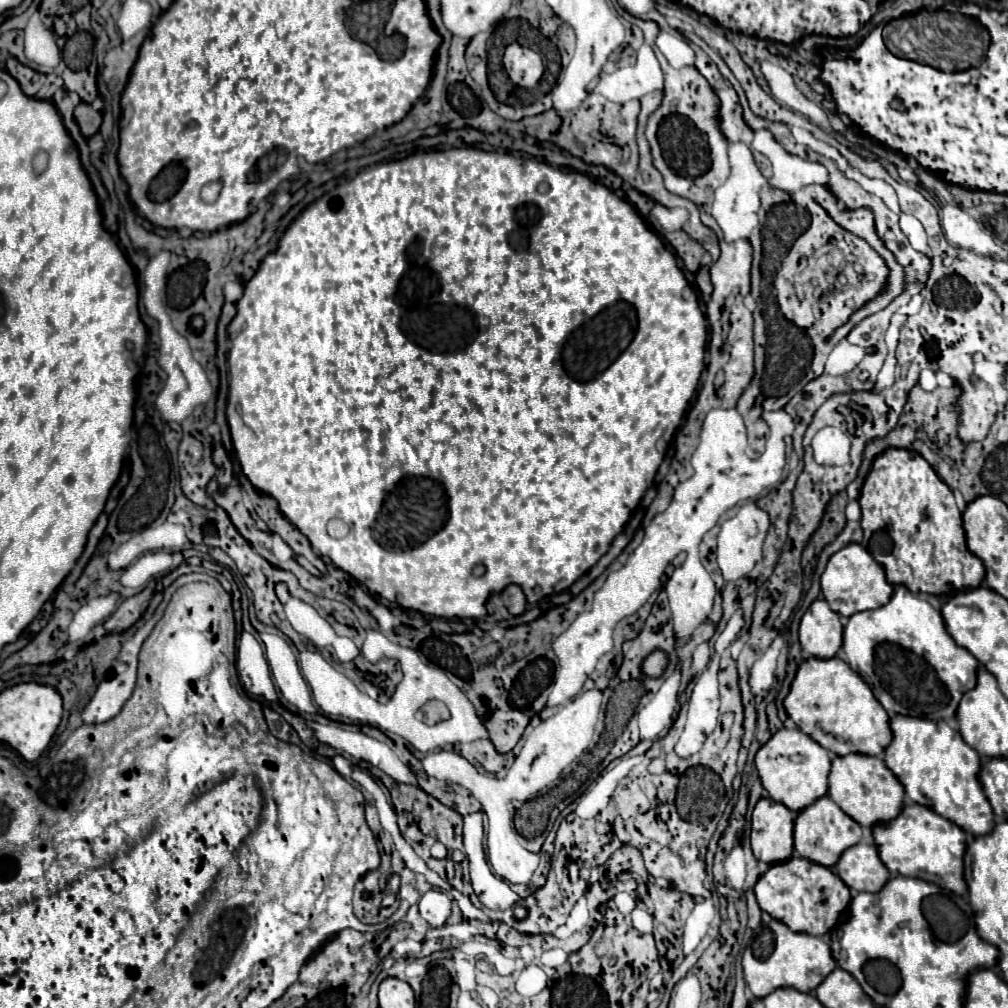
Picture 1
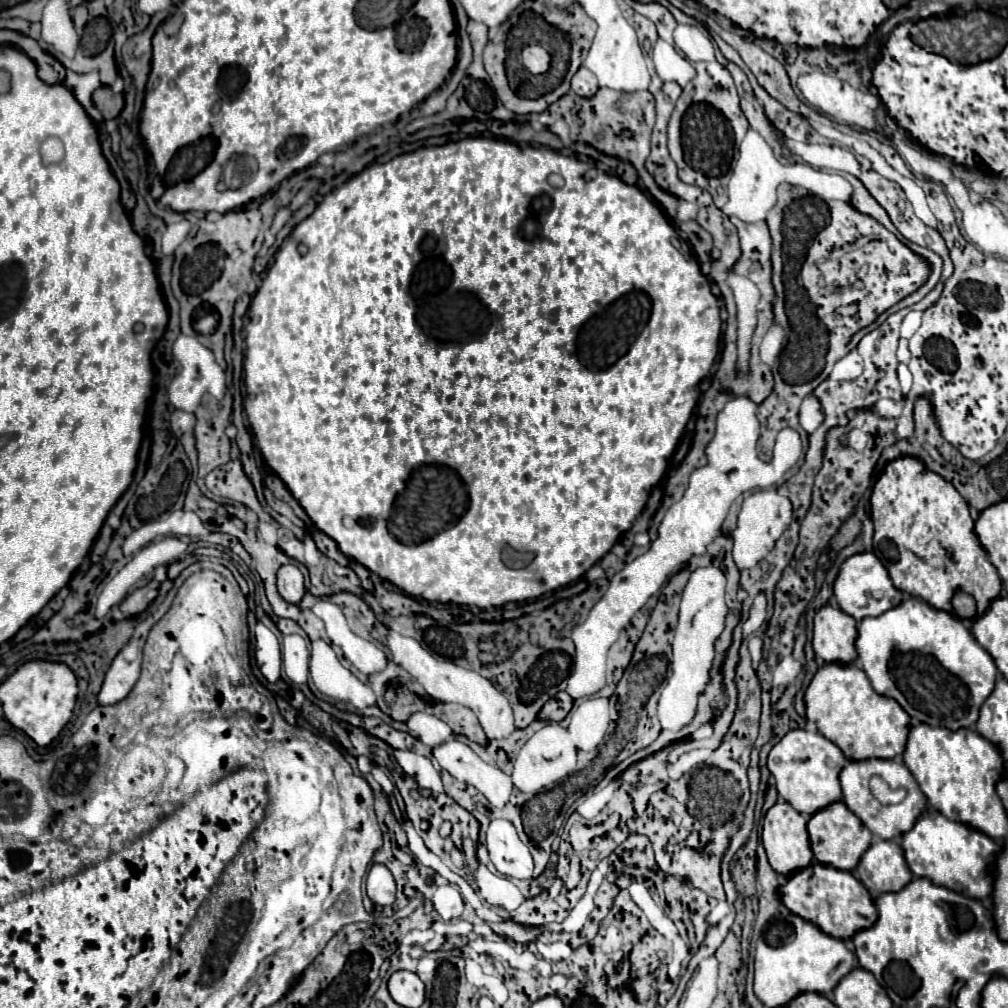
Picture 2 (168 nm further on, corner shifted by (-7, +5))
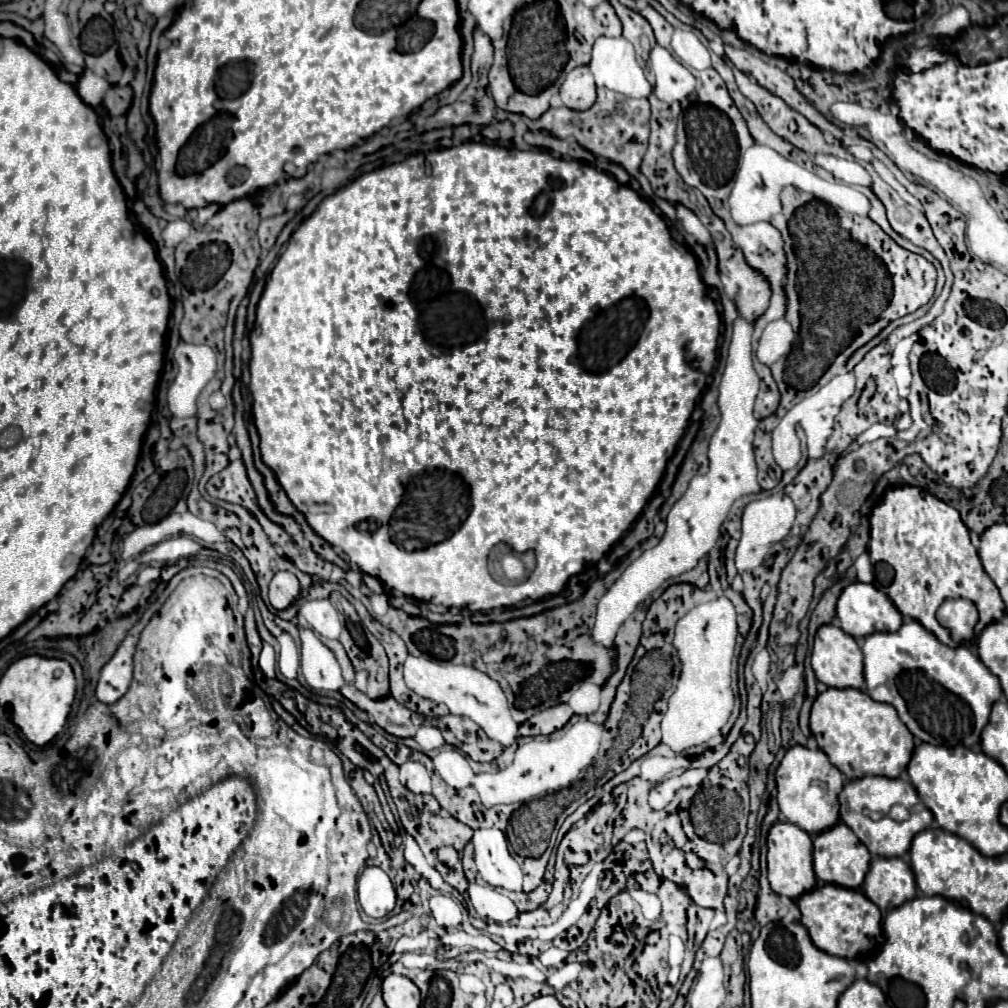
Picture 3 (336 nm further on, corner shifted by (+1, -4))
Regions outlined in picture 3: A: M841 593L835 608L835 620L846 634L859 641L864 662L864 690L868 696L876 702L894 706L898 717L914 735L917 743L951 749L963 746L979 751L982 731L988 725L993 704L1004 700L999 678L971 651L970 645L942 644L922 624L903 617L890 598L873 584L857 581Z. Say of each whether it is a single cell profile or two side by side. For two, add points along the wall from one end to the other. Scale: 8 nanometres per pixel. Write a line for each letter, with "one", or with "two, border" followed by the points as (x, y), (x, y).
A: two, border (904, 617), (901, 626), (895, 631), (876, 631), (866, 635), (859, 641)

